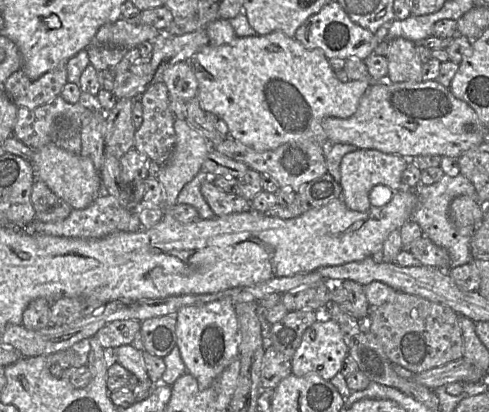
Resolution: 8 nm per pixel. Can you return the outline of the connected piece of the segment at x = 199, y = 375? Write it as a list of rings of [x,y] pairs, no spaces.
[[[218,300],[204,305],[184,306],[176,312],[176,320],[176,345],[179,347],[186,371],[196,378],[200,389],[206,389],[239,357],[239,325],[235,305],[231,301]]]

